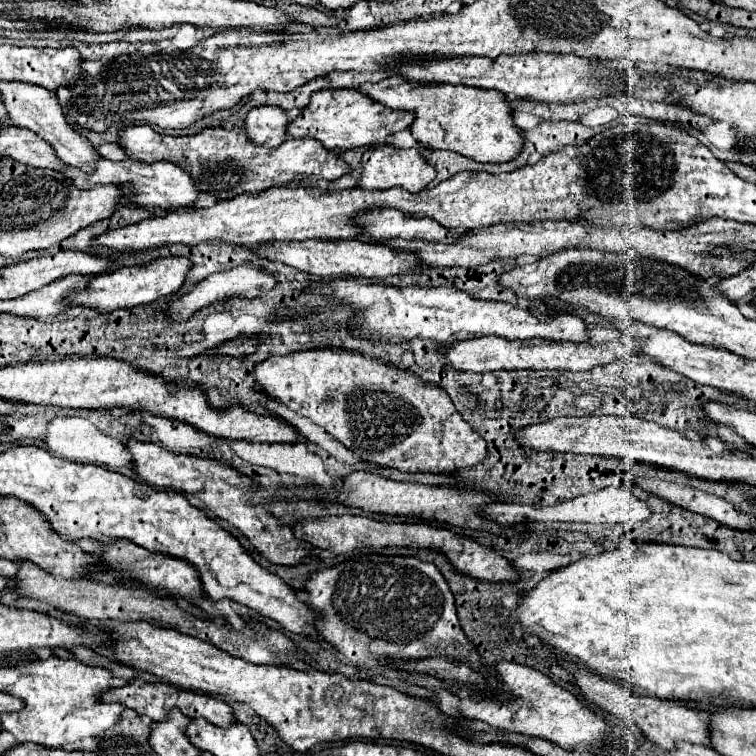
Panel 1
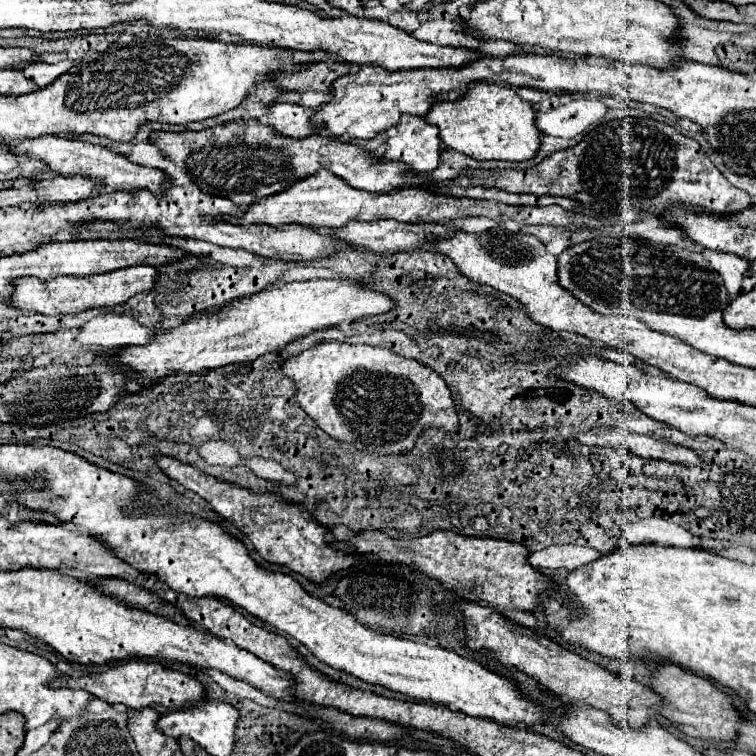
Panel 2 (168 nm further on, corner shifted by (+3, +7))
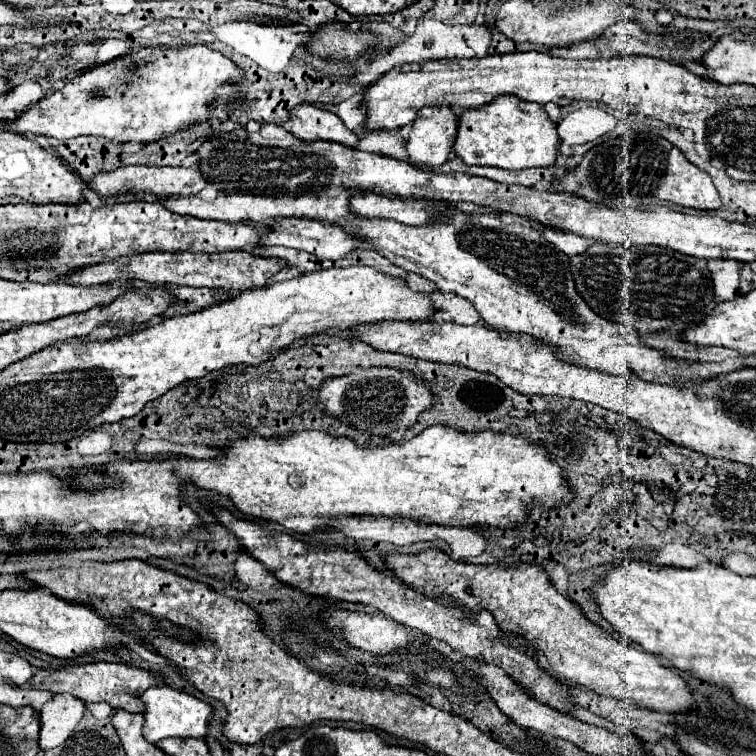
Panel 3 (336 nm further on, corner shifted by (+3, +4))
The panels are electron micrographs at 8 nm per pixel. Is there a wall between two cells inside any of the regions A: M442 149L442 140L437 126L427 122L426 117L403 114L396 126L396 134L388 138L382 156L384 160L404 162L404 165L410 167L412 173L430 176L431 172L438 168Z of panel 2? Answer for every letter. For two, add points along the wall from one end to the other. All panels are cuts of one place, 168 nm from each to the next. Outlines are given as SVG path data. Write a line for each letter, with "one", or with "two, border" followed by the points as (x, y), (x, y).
A: one

